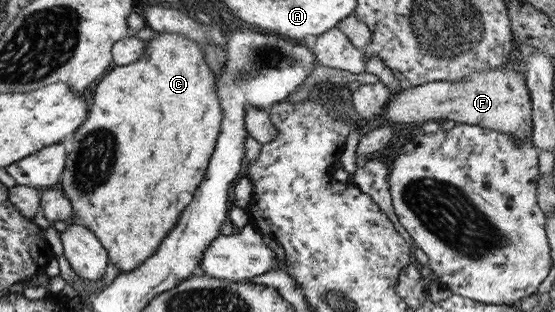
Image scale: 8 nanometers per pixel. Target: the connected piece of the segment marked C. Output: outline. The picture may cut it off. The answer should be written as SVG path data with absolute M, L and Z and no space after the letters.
M161 32L158 36L146 41L144 53L135 62L116 66L96 85L94 97L90 101L88 119L84 121L81 128L73 133L72 151L68 154L67 168L63 171L64 177L61 177L60 190L65 193L73 205L73 221L82 222L82 225L96 234L96 237L106 246L111 262L120 269L121 273L140 268L150 255L155 255L156 249L160 247L166 233L176 227L180 213L188 207L190 201L194 200L194 191L198 189L198 185L202 183L202 179L206 175L202 171L207 171L208 164L215 152L215 145L218 143L222 131L223 106L216 89L217 77L214 77L214 73L210 71L200 44L182 34L168 32Z

